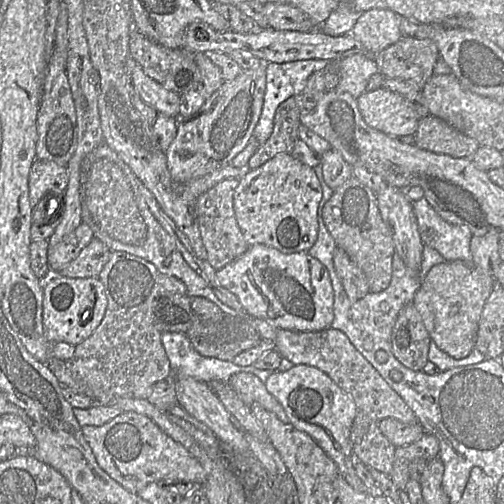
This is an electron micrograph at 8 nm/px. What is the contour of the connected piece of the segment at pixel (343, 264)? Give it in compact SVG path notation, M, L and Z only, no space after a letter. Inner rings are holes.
M339 247L333 253L333 266L336 276L351 301L360 300L371 293L363 270Z

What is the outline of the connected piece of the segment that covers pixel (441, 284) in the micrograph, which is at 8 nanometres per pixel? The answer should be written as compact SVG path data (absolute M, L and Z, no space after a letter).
M461 260L444 261L429 269L411 303L440 350L455 359L462 359L475 349L479 320L494 280L473 263Z

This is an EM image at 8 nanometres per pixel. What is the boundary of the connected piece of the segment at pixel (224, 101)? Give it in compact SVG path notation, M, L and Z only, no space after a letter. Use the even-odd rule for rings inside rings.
M262 62L261 65L257 68L251 68L248 70L243 70L236 78L232 79L231 81L225 81L219 89L217 89L204 103L200 112L195 115L193 118L188 120L179 120L177 134L168 149L165 151L166 159L167 159L167 166L171 173L172 180L176 183L186 183L192 178L196 178L205 174L208 174L216 169L223 168L228 166L231 161L240 153L242 152L245 147L247 146L254 129L259 121L263 102L264 102L264 95L266 90L266 65L269 62Z

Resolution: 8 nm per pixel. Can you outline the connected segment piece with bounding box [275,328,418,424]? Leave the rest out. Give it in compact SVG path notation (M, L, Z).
M332 328L314 332L277 329L275 350L295 366L313 366L326 373L352 397L359 411L368 414L375 420L393 418L403 423L418 423L413 410L355 348L342 331Z

